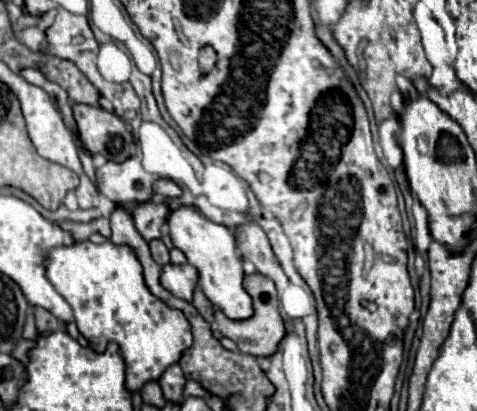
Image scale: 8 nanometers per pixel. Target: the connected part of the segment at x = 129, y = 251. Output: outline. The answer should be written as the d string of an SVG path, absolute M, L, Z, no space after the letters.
M85 240L49 250L45 254L45 266L49 282L71 304L77 328L89 346L95 352L105 352L109 342L119 344L127 364L127 390L131 394L141 392L151 380L157 382L161 374L177 364L181 354L191 348L193 334L187 318L151 294L143 278L143 266L131 246L113 244L111 240L103 244Z

